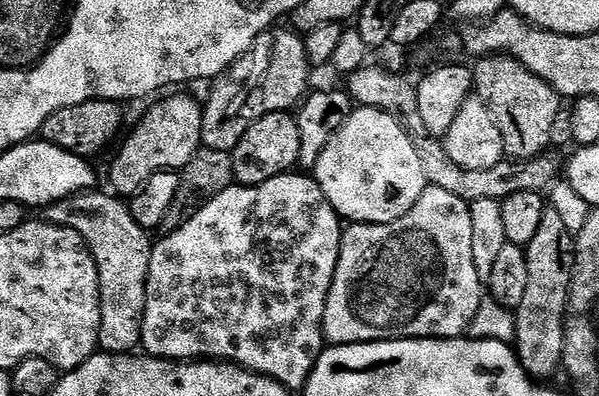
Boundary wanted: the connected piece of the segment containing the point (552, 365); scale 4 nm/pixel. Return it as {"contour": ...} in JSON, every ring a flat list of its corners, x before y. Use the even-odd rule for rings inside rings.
{"contour":[[550,207,544,219,540,219,540,231,536,231,536,239,525,246,528,291,524,291,524,303,520,303,516,310,516,352,522,366,535,379,546,379,542,377,550,377,563,368,570,284,574,274,574,239,575,234,564,227,560,215]]}

